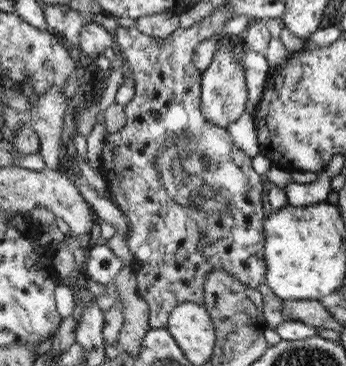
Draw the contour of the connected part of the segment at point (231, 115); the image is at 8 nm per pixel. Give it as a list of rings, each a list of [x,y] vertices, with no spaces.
[[[218,44],[203,76],[203,115],[214,124],[227,127],[245,113],[248,95],[243,62],[234,58],[232,48]]]

